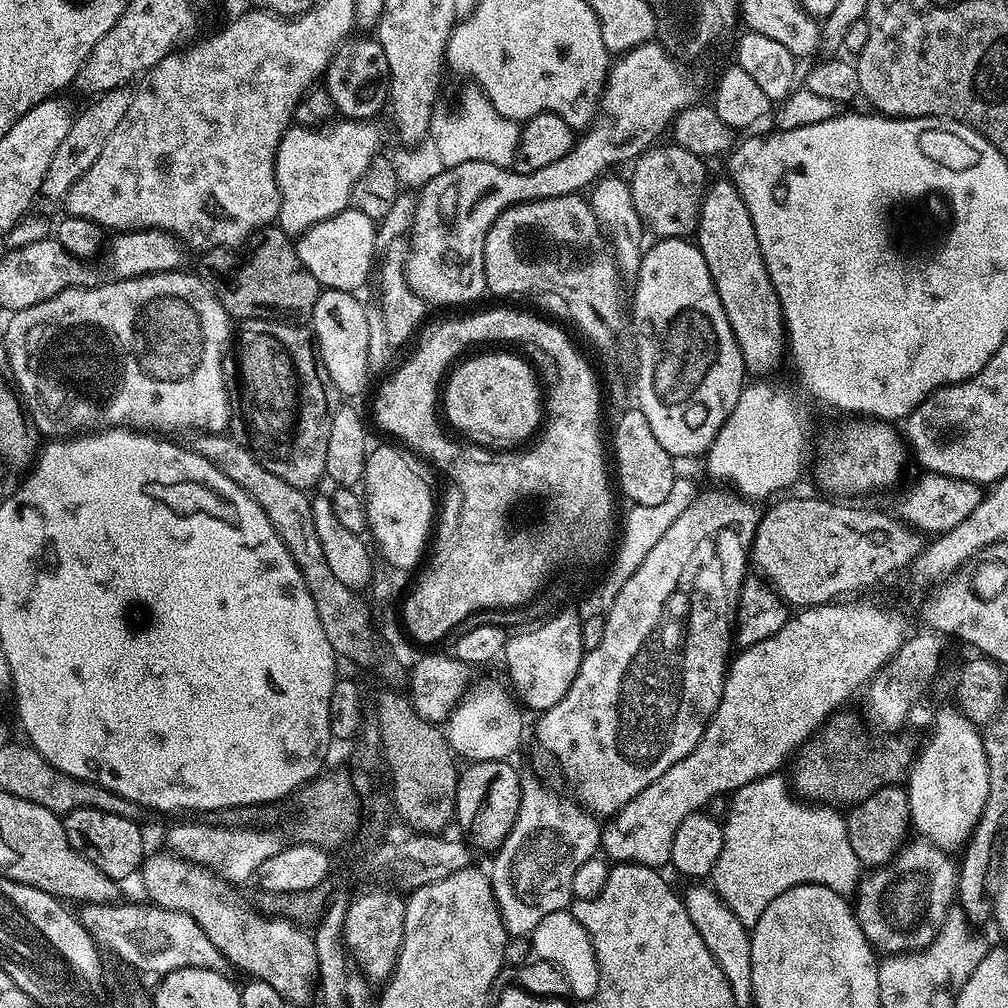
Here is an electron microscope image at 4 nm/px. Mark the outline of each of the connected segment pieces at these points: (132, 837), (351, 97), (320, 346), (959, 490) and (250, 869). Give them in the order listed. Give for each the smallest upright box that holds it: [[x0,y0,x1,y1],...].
[[63,808,144,882],[322,34,390,121],[310,288,370,398],[886,472,986,534],[167,824,285,886]]

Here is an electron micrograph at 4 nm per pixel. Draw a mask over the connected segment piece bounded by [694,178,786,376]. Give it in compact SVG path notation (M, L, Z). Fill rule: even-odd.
M713 179L704 193L694 240L702 258L706 258L710 278L714 278L718 298L726 310L726 318L730 318L745 369L764 376L786 360L784 315L780 313L778 294L770 282L770 274L754 234L750 210L746 210L746 202L742 202L742 194L738 194L731 179L723 179Z

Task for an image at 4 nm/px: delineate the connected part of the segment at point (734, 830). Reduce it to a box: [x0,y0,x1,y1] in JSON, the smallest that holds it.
[710,774,862,929]

